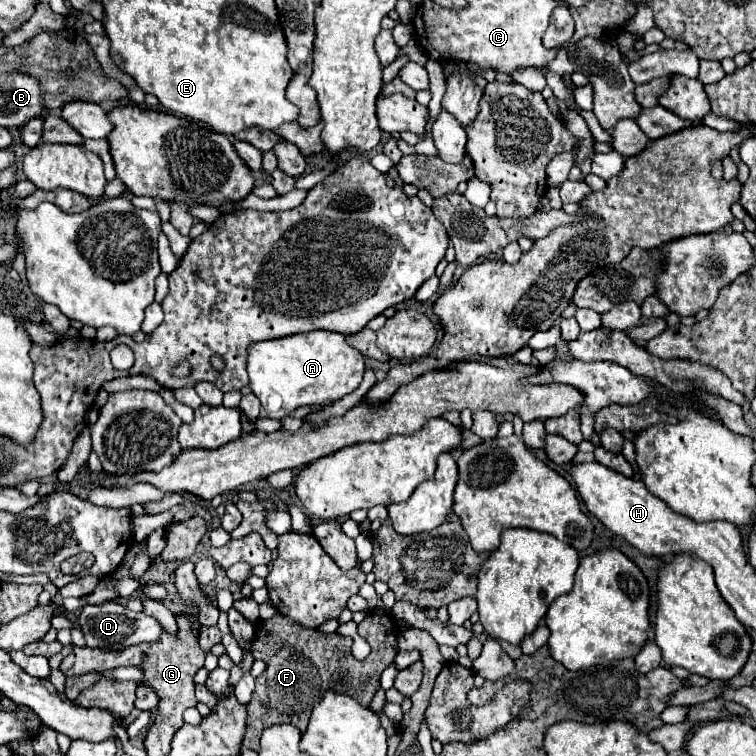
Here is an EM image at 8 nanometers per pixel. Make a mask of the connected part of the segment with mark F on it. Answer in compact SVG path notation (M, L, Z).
M370 612L368 618L364 618L358 624L358 634L364 636L370 646L372 652L368 654L366 660L356 660L350 652L352 646L352 638L348 636L340 636L340 634L322 634L318 630L310 630L310 628L302 628L300 624L294 624L292 620L286 620L286 616L276 614L274 620L266 620L258 624L254 642L252 642L252 656L254 660L264 660L266 662L266 670L256 678L256 688L252 692L252 700L248 704L248 722L246 722L246 736L244 736L244 746L248 746L250 750L258 750L258 740L264 728L274 726L274 724L292 724L296 726L300 732L306 730L308 726L308 718L312 714L312 708L322 700L322 694L332 688L332 684L340 678L340 686L342 690L346 690L348 694L352 694L354 700L358 700L360 704L370 706L374 694L378 692L378 682L380 682L380 674L384 672L384 668L388 668L394 662L394 656L398 652L398 632L396 626L392 624L392 616L386 612Z

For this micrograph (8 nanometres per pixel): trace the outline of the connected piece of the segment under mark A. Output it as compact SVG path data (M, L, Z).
M316 330L316 332L306 332L306 334L284 336L282 340L264 340L248 348L248 376L250 376L248 386L252 394L262 402L262 408L266 410L268 418L282 420L284 416L292 414L300 406L314 406L328 400L336 402L342 396L356 390L366 372L364 360L366 358L360 352L356 352L338 332Z

